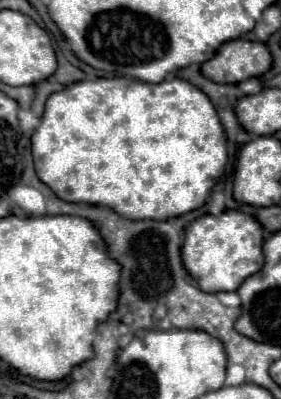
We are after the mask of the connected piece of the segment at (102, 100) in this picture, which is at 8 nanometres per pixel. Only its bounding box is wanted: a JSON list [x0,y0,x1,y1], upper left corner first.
[31,79,227,221]

